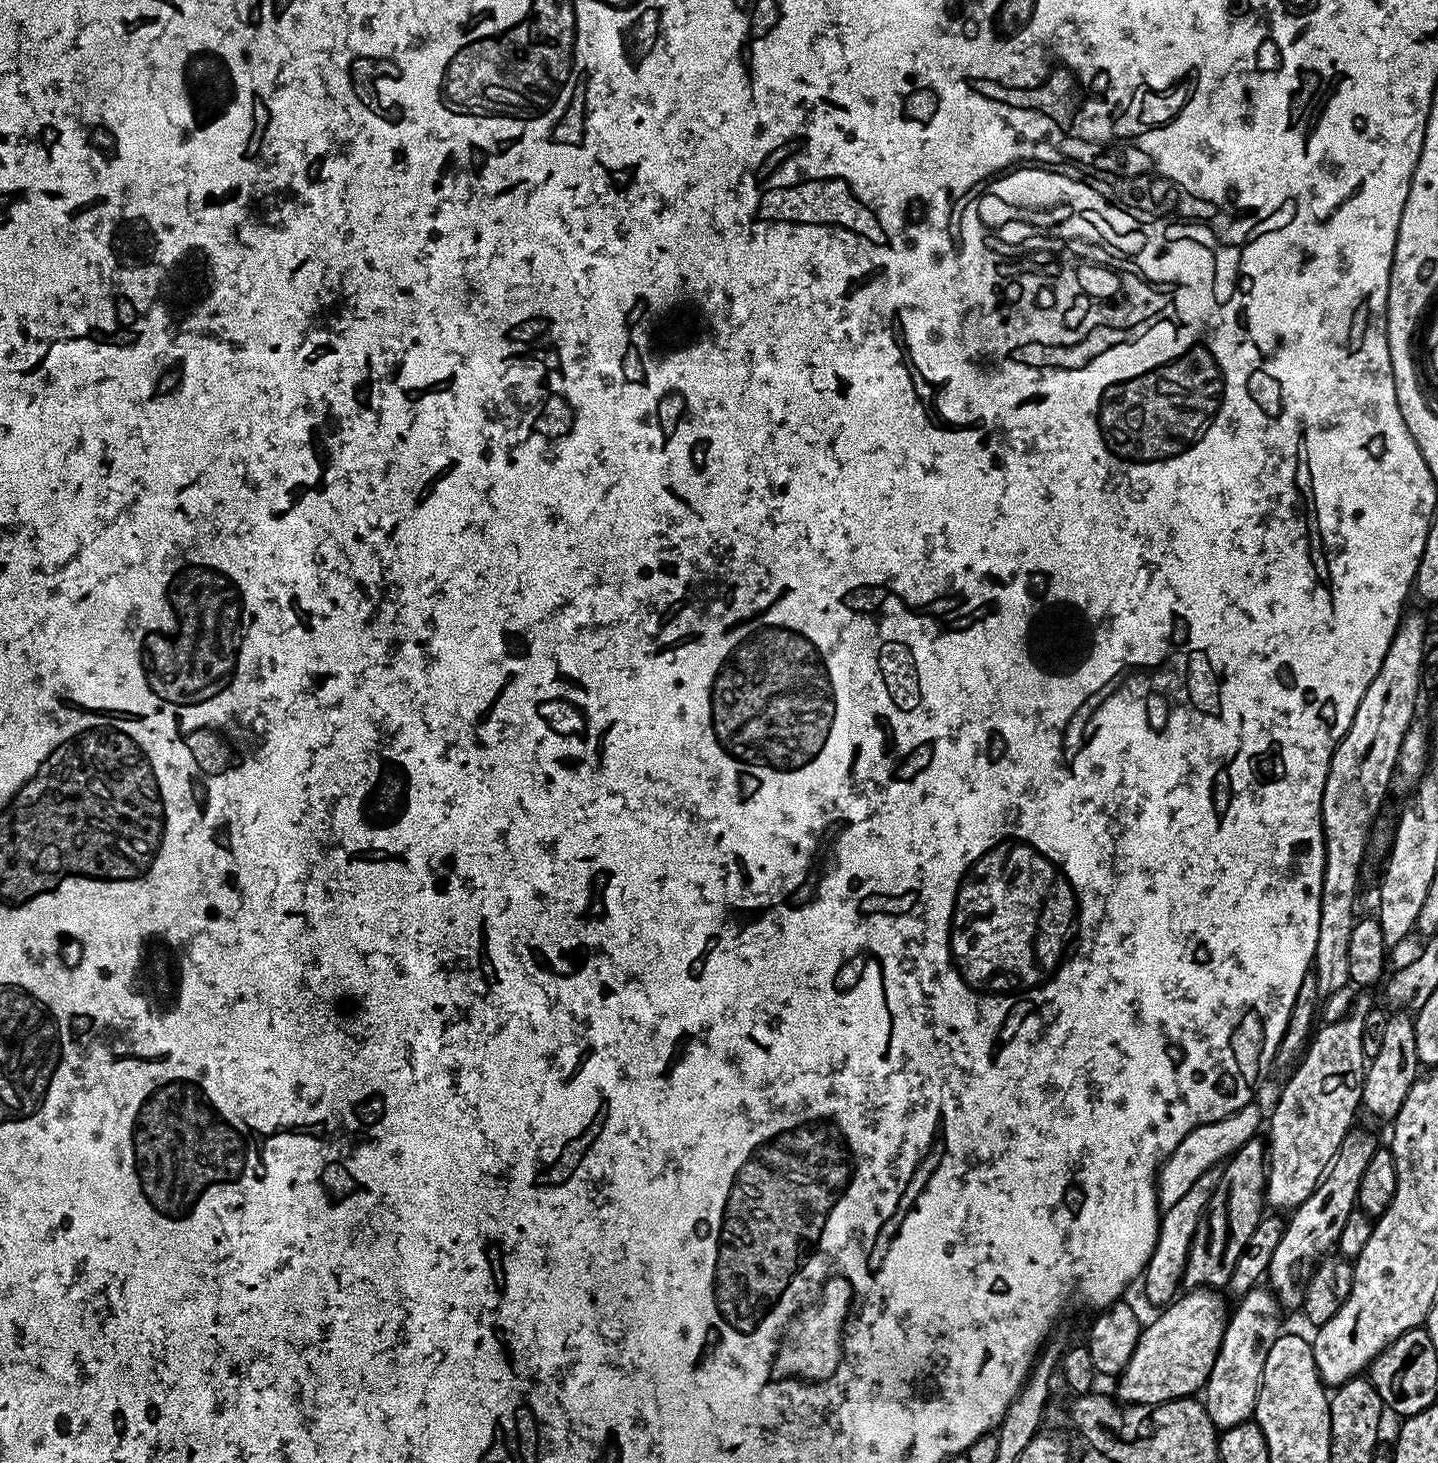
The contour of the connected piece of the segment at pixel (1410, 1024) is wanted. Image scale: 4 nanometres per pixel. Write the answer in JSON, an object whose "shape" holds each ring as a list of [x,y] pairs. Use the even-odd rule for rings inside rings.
{"shape":[[[1408,1014],[1388,1016],[1386,1034],[1377,1057],[1369,1059],[1364,1074],[1362,1090],[1362,1108],[1366,1113],[1377,1116],[1380,1120],[1391,1121],[1398,1114],[1402,1102],[1406,1102],[1406,1094],[1410,1094],[1412,1084],[1418,1079],[1422,1065],[1416,1049],[1416,1026],[1413,1017]]]}

